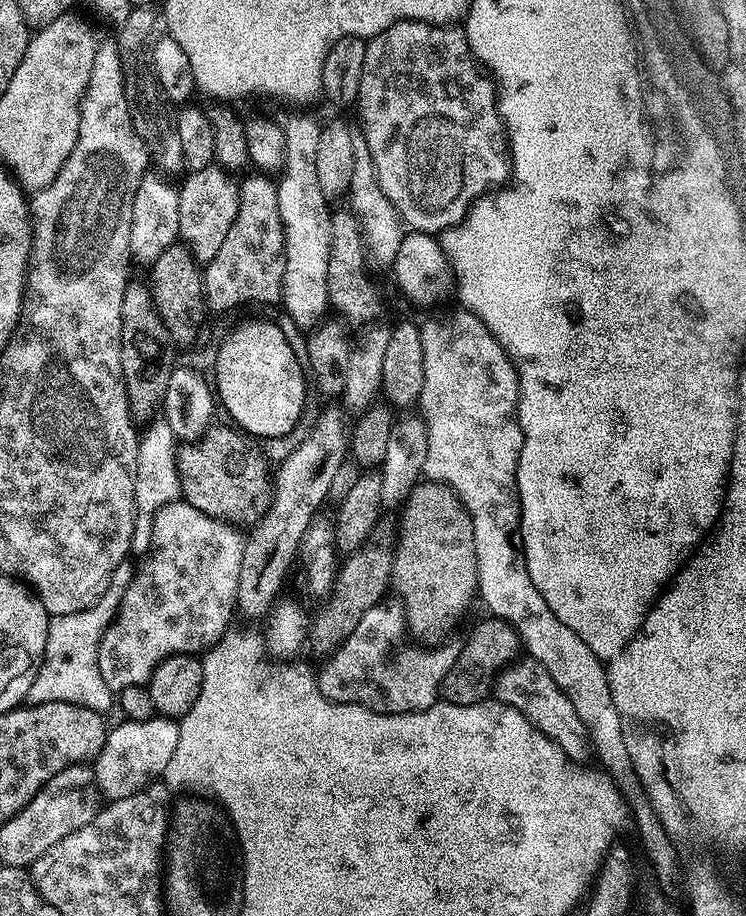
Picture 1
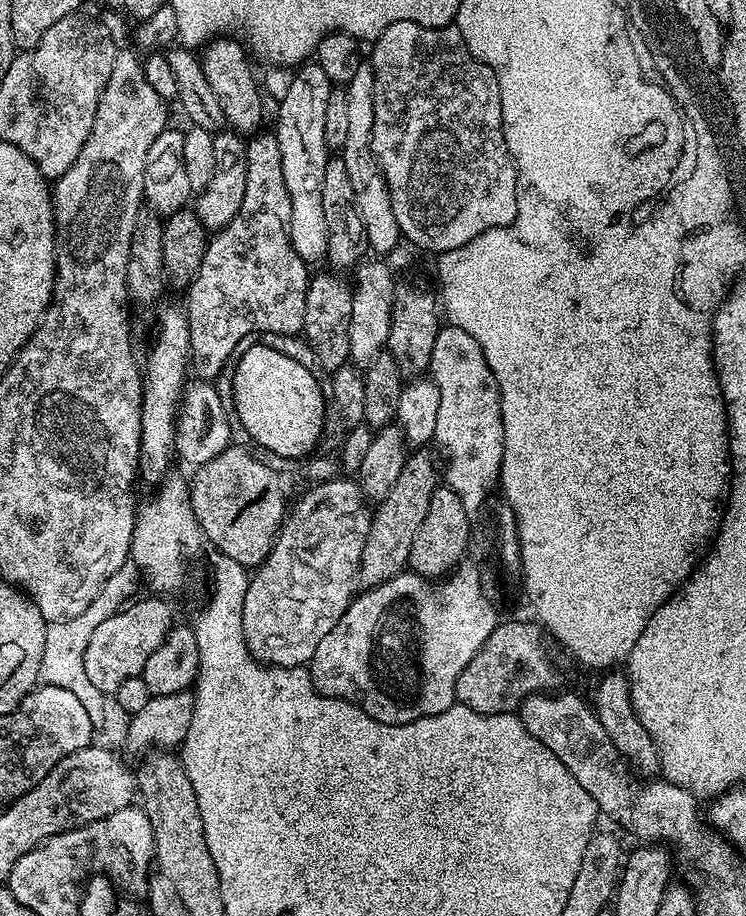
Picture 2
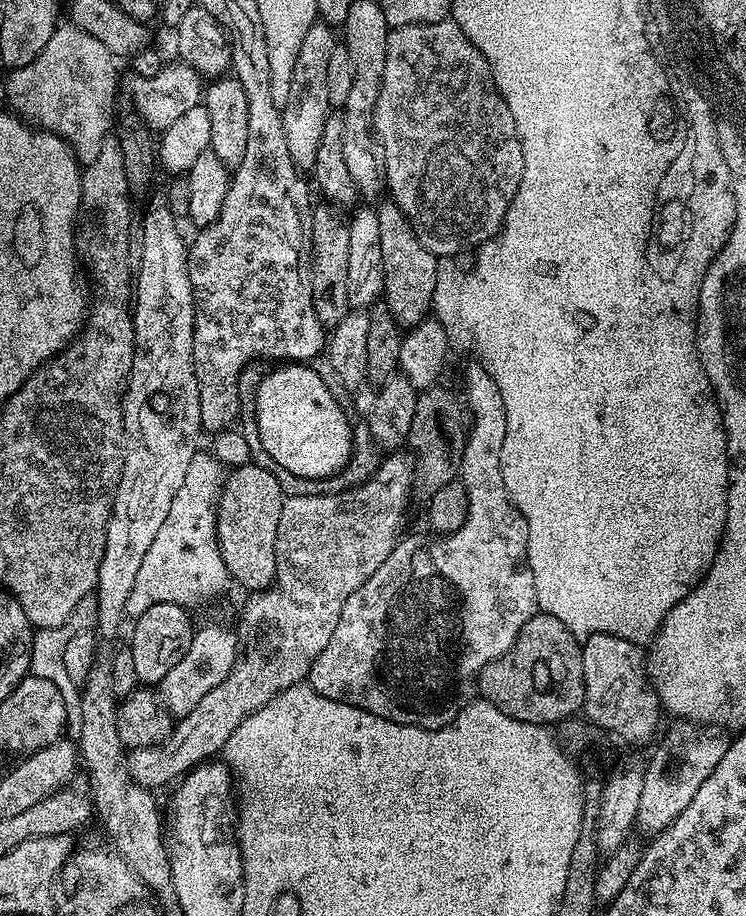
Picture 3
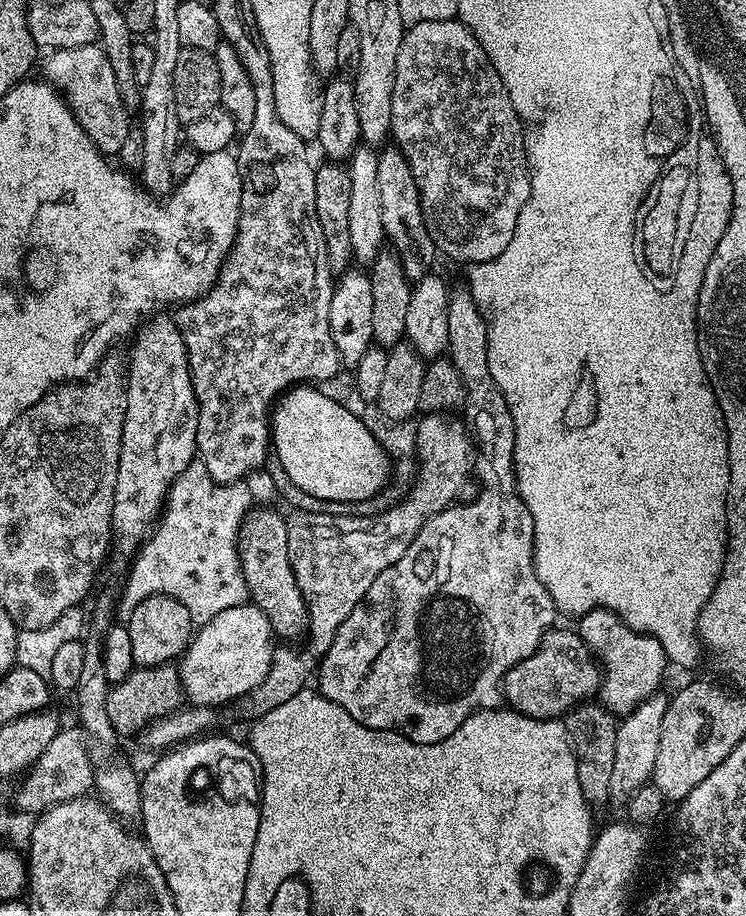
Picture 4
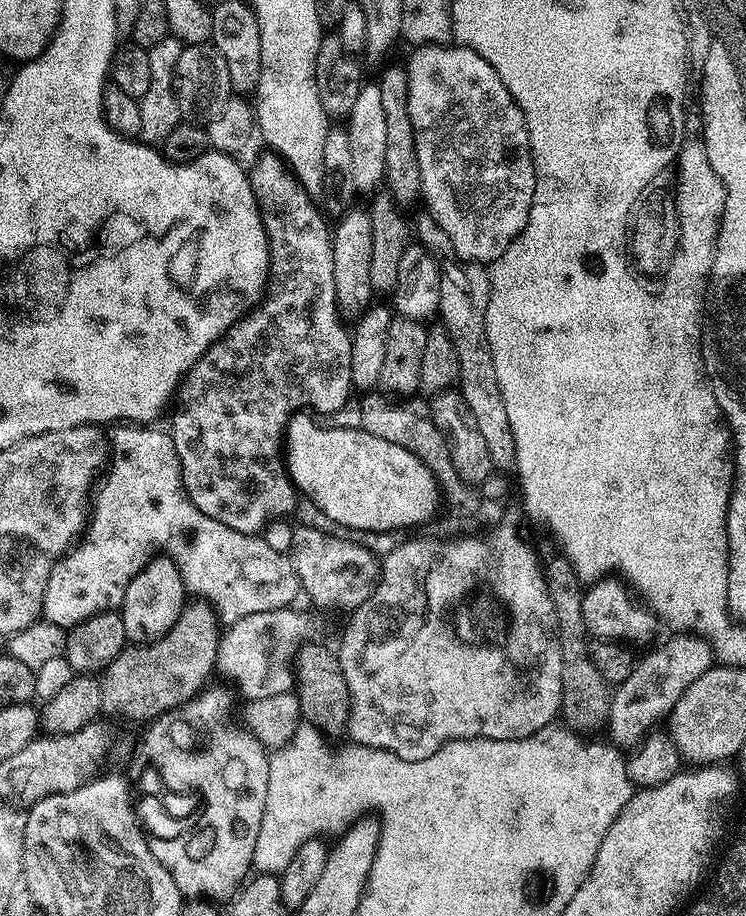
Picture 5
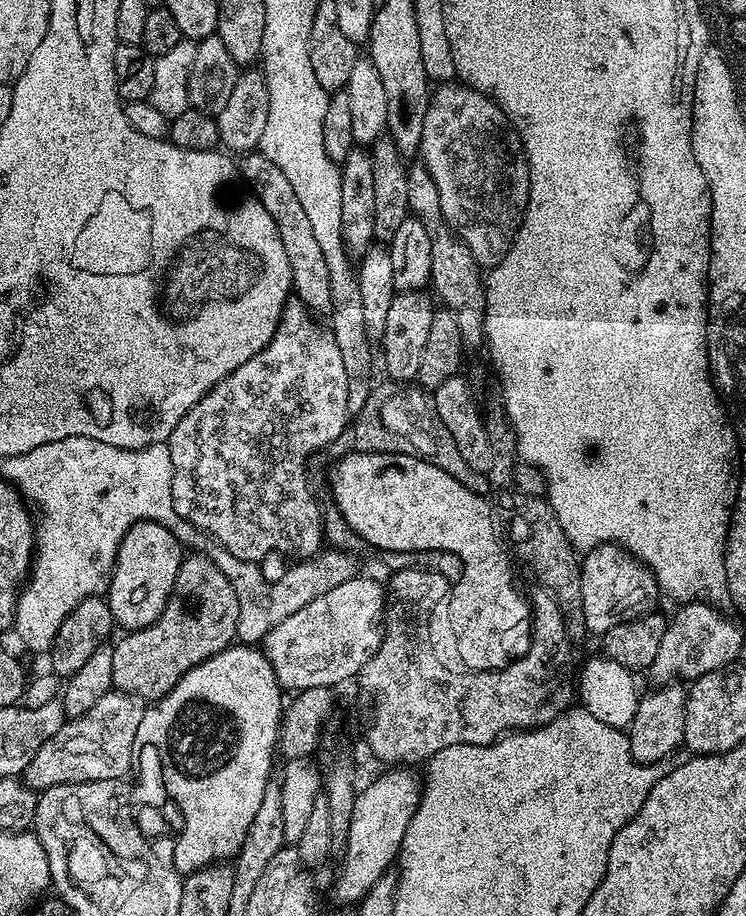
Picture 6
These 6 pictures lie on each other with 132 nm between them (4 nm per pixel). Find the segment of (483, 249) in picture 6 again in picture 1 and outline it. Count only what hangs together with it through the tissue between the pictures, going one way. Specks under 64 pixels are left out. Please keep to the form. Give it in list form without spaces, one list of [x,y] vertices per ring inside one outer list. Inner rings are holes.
[[[400,20],[366,43],[354,101],[354,109],[360,115],[358,128],[366,138],[382,194],[390,198],[409,229],[443,233],[445,228],[463,220],[477,198],[509,177],[510,158],[496,109],[494,84],[487,75],[480,76],[479,71],[467,38],[456,26]]]

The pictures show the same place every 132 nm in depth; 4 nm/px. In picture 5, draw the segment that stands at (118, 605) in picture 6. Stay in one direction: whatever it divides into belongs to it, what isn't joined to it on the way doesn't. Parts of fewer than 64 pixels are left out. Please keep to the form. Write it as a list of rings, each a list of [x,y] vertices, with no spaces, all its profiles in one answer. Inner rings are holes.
[[[163,554],[157,555],[155,558],[149,560],[148,565],[132,579],[130,586],[126,586],[124,601],[120,603],[118,609],[122,618],[122,626],[126,626],[126,634],[128,635],[129,641],[132,644],[152,644],[158,638],[162,638],[168,633],[170,626],[174,626],[174,622],[178,622],[185,603],[186,589],[176,563],[170,557]]]

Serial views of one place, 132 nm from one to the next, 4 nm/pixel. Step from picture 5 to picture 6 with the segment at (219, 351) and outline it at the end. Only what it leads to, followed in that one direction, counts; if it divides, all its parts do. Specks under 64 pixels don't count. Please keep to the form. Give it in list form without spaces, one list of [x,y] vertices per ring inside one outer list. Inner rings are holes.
[[[297,298],[289,299],[284,305],[284,313],[280,316],[278,326],[272,332],[270,342],[260,349],[258,354],[248,357],[246,362],[238,366],[238,370],[227,373],[222,382],[218,382],[208,393],[197,402],[190,411],[174,426],[170,438],[166,442],[170,450],[170,462],[174,470],[172,479],[172,497],[174,510],[184,520],[196,527],[201,533],[209,532],[216,539],[215,543],[224,547],[230,554],[239,560],[263,561],[263,556],[271,552],[285,552],[292,558],[312,558],[321,551],[320,543],[324,540],[324,520],[320,517],[320,508],[312,497],[312,488],[308,485],[308,459],[315,452],[323,450],[327,444],[332,444],[350,424],[348,415],[348,395],[346,394],[346,369],[342,362],[342,350],[338,348],[335,334],[327,327],[324,328],[315,320],[310,309]]]

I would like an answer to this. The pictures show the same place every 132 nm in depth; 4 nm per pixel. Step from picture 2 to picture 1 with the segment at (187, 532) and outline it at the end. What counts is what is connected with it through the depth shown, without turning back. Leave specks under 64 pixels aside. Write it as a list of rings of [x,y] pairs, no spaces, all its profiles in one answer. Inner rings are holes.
[[[157,418],[147,425],[140,436],[138,446],[138,466],[134,474],[134,506],[136,521],[132,535],[132,552],[147,553],[152,544],[152,520],[156,517],[159,505],[170,504],[173,500],[181,499],[180,475],[176,469],[176,453],[178,437],[172,432],[171,426],[164,418]]]

